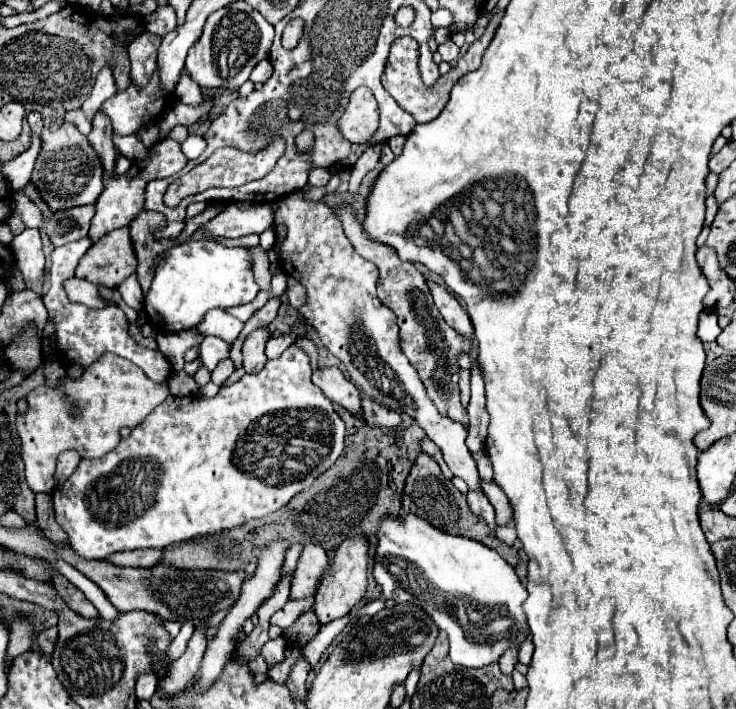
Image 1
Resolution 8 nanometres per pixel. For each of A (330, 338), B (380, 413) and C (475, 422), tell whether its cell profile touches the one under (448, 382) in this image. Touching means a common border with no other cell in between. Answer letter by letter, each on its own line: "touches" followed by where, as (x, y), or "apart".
A: touches (395, 321)
B: apart
C: touches (468, 417)

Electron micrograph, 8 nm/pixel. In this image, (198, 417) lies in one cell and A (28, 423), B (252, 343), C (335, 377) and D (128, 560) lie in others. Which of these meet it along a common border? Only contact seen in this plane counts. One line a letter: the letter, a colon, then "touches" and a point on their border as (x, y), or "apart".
A: touches (150, 412)
B: touches (258, 372)
C: touches (321, 390)
D: touches (135, 549)

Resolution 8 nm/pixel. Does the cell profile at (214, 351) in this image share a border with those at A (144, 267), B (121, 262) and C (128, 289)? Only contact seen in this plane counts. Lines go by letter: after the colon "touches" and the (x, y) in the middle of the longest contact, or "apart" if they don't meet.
A: apart
B: apart
C: apart

